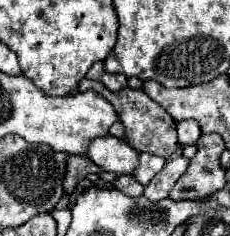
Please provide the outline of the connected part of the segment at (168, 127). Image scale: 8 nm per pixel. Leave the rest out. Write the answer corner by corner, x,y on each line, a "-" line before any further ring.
83,79
79,83
79,91
83,93
87,89
97,91
99,95
103,95
115,107
115,111
119,113
121,123
125,125
127,143
131,147
135,147
137,151
149,151
149,153
161,155
161,157
169,157
175,151
175,121
171,119
171,115
167,115
167,111
161,105
157,105
155,101
151,101
151,97
145,95
145,91
131,89
131,87
125,87
123,91
109,91
99,81

